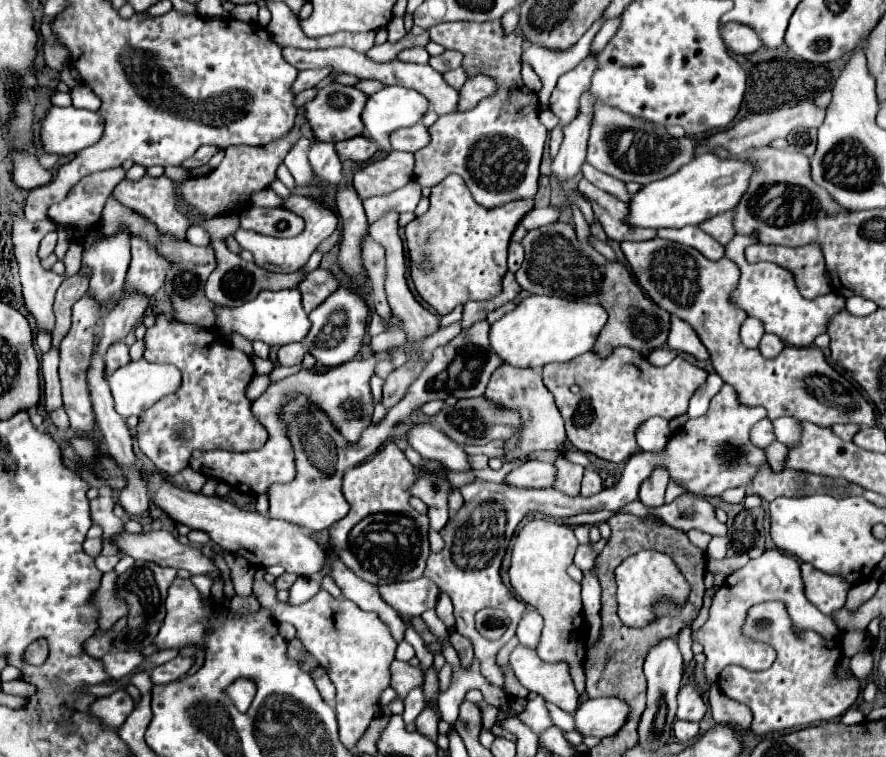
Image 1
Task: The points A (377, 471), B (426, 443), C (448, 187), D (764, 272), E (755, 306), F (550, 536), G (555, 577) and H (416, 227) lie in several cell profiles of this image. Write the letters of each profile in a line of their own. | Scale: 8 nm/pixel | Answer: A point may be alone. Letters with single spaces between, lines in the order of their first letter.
A
B
C H
D E
F G

